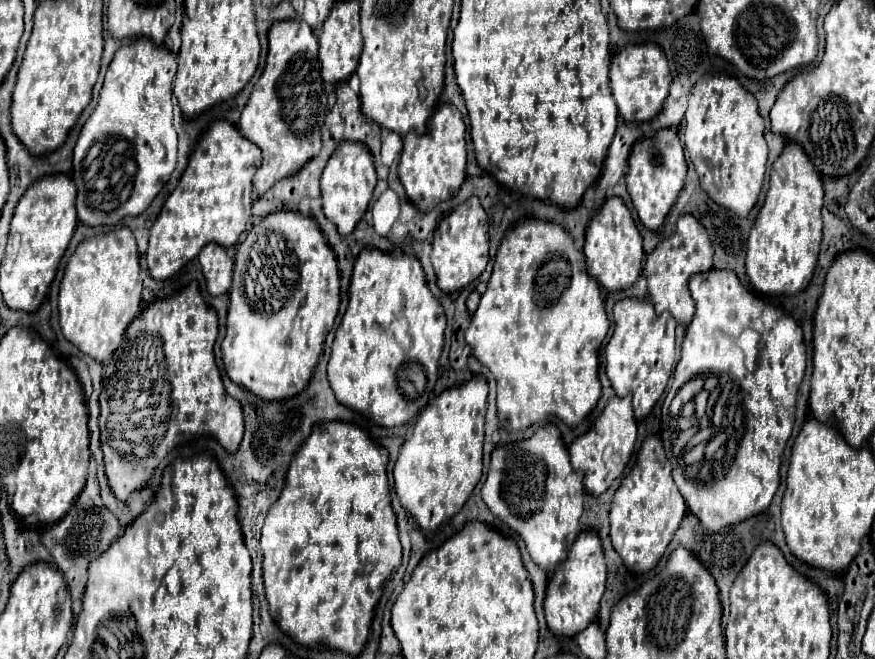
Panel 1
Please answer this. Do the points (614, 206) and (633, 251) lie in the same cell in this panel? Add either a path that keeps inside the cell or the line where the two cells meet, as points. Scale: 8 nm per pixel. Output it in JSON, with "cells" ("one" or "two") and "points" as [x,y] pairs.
{"cells":"one","points":[[626,218]]}

